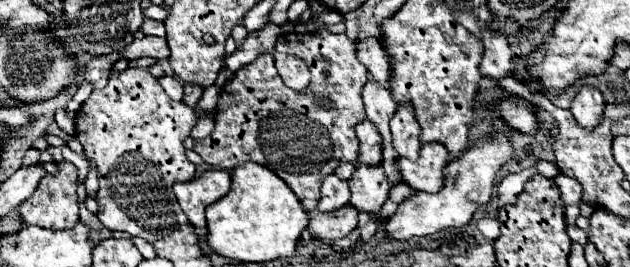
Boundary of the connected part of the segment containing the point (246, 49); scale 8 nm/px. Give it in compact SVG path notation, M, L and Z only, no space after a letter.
M266 22L260 30L256 32L248 32L248 36L242 40L240 48L236 48L228 58L226 58L226 66L236 72L238 68L242 68L244 64L254 62L256 56L266 54L266 52L274 52L274 44L278 40L278 36L282 34L282 28L276 26L274 22Z

